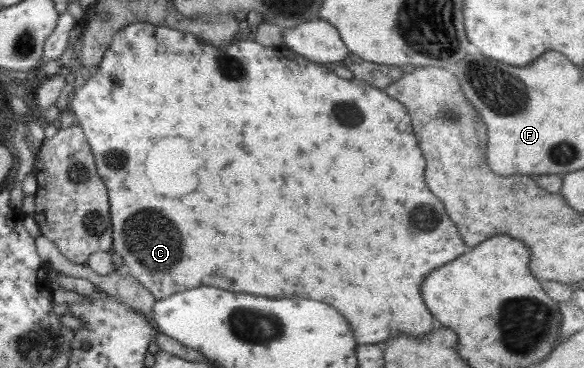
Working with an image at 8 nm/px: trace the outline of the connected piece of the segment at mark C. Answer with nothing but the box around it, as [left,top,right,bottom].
[68,23,466,345]

